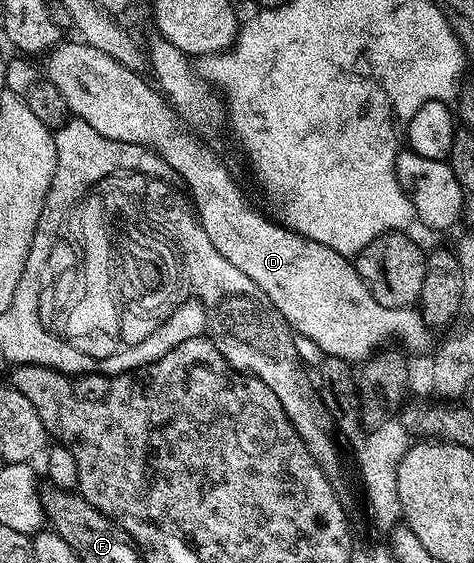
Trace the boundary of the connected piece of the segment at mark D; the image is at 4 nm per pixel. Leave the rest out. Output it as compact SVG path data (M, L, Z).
M59 41L45 55L44 69L56 84L60 96L64 96L64 104L68 104L71 115L77 121L96 128L100 136L117 142L128 142L135 148L141 148L147 142L158 149L158 154L186 181L185 189L188 191L189 201L192 203L193 213L198 222L208 232L208 240L212 240L212 248L228 260L228 264L236 264L248 280L256 283L256 288L272 300L276 312L284 316L284 320L299 338L312 340L322 349L323 355L328 358L339 358L351 364L361 364L387 344L400 344L410 346L413 342L422 342L426 338L428 325L417 309L401 306L400 308L384 308L372 296L369 286L358 274L351 259L345 258L325 242L308 240L294 230L287 230L277 221L265 218L256 210L252 210L241 190L234 183L225 166L217 156L204 146L191 127L180 117L177 110L166 101L165 97L149 81L145 82L137 73L137 69L120 64L120 60L112 60L100 48L92 48L87 42Z

